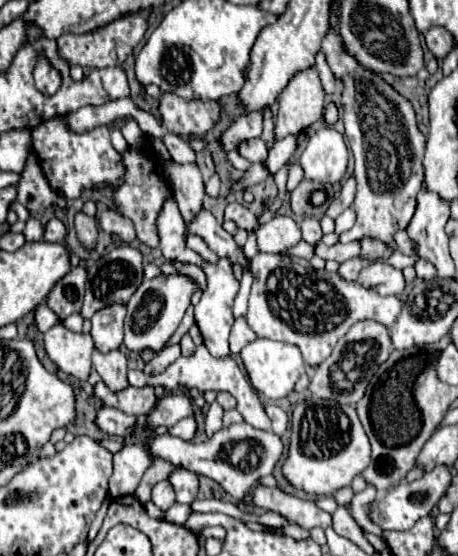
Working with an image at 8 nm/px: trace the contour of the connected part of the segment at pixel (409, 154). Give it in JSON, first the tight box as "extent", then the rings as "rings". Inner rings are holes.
{"extent":[323,18,425,250],"rings":[[[331,18],[331,32],[323,40],[323,52],[337,80],[343,82],[343,120],[349,148],[355,158],[357,194],[353,210],[357,214],[355,226],[339,236],[341,244],[361,242],[363,238],[381,240],[387,248],[395,250],[393,234],[405,230],[415,212],[415,198],[423,184],[423,152],[425,136],[419,132],[411,104],[397,94],[385,80],[371,70],[355,64],[347,56],[339,34],[335,32],[337,18]]]}

